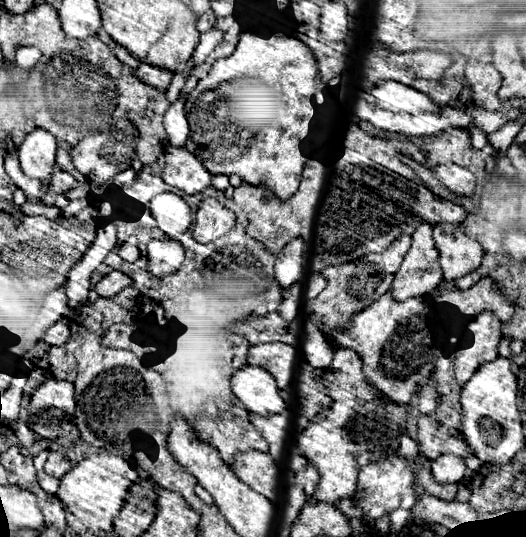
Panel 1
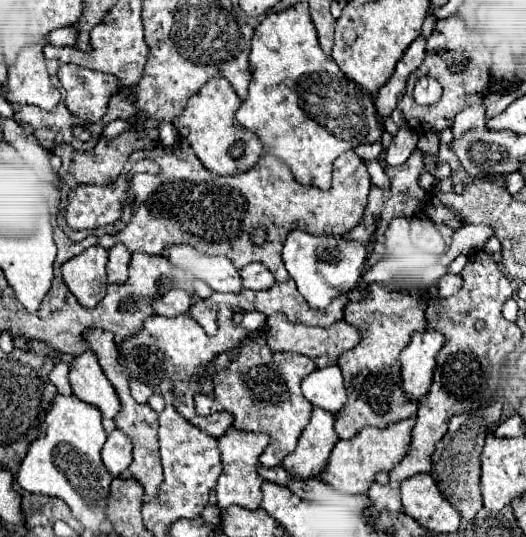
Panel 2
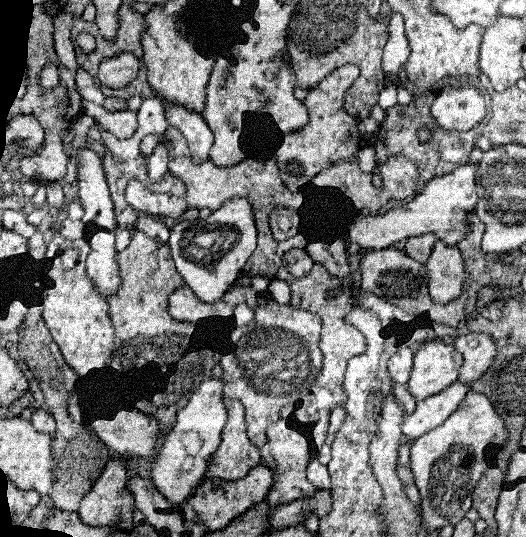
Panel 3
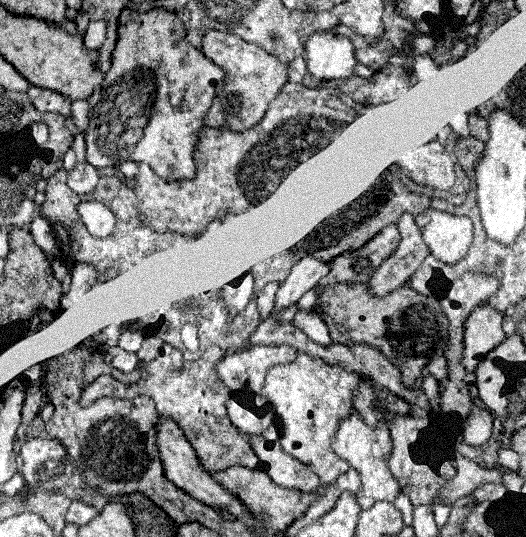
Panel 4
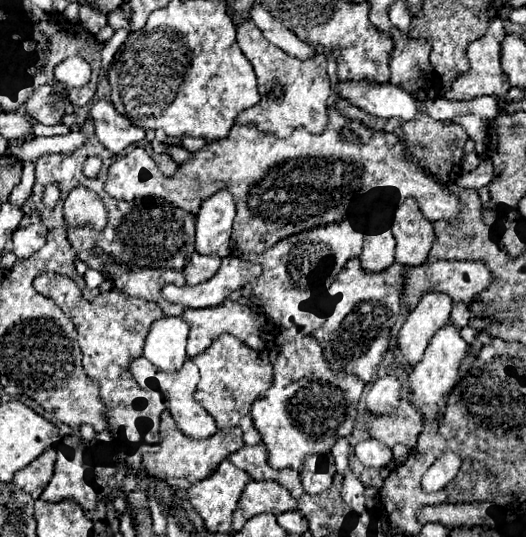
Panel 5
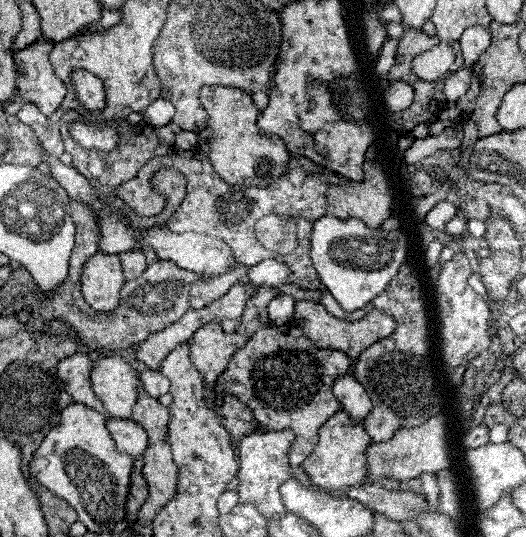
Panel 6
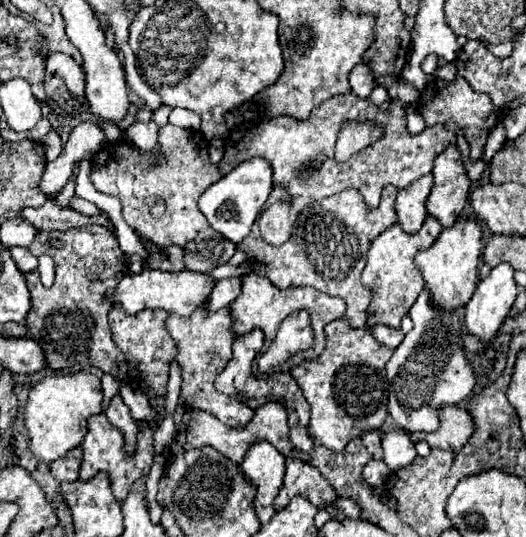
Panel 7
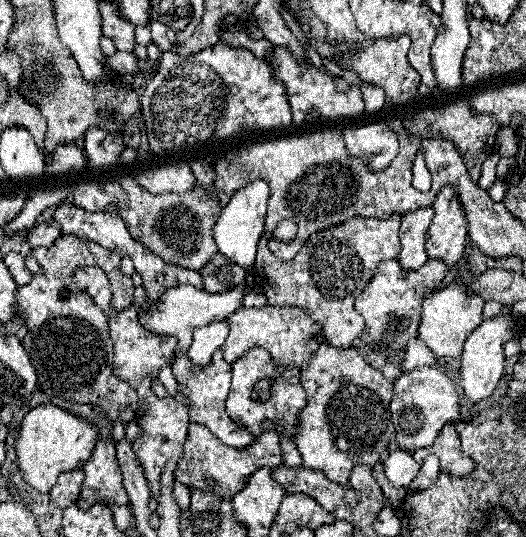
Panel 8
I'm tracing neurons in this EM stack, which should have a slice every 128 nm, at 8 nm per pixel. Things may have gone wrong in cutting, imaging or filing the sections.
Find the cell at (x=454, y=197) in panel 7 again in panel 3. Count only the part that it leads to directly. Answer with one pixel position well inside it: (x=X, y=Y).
(x=445, y=272)

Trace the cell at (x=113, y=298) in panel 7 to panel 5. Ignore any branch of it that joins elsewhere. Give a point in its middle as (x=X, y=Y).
(x=234, y=274)

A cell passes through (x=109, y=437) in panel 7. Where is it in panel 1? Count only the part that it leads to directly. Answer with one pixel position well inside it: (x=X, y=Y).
(x=176, y=528)

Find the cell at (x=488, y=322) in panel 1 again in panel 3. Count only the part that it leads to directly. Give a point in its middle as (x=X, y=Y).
(x=437, y=365)

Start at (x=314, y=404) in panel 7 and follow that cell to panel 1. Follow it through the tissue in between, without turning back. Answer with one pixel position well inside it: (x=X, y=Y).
(x=362, y=428)

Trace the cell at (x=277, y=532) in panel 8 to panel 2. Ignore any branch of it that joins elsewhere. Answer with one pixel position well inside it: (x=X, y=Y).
(x=241, y=524)

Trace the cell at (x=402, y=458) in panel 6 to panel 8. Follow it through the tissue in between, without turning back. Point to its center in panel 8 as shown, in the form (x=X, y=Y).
(x=204, y=456)

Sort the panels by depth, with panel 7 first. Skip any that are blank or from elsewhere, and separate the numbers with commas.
7, 8, 5, 1, 4, 2, 6, 3

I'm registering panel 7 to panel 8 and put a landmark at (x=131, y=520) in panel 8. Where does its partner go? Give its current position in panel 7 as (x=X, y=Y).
(x=127, y=493)

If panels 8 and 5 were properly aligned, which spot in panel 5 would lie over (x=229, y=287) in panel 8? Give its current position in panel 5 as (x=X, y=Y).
(x=200, y=280)

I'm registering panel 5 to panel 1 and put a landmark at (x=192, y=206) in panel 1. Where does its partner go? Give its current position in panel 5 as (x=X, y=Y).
(x=110, y=163)

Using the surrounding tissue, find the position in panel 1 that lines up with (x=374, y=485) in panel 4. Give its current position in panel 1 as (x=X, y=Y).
(x=320, y=486)

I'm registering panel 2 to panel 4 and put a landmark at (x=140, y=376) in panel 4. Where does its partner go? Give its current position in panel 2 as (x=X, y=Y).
(x=417, y=314)

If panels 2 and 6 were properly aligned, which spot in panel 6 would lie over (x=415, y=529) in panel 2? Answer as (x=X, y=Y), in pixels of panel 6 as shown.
(x=448, y=523)

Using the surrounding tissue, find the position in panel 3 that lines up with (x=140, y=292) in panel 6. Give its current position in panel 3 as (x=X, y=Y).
(x=416, y=275)

